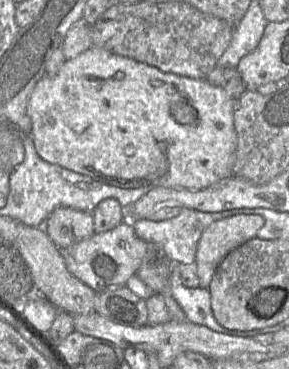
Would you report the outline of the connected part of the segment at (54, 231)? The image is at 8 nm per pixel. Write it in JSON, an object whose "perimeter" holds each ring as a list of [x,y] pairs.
{"perimeter":[[[58,207],[47,218],[44,230],[59,250],[94,234],[93,211]]]}

